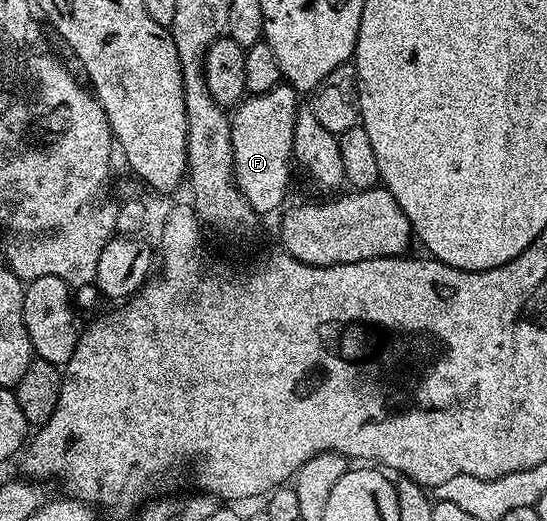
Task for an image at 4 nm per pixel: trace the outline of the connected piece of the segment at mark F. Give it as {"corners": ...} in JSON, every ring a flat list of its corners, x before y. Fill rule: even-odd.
{"corners":[[282,82,263,94,246,95,232,109,229,125,233,151,233,181,258,214,273,211,276,213,286,203,284,200,289,192,289,164,294,163,293,135,295,114,299,107,297,99,297,89]]}

